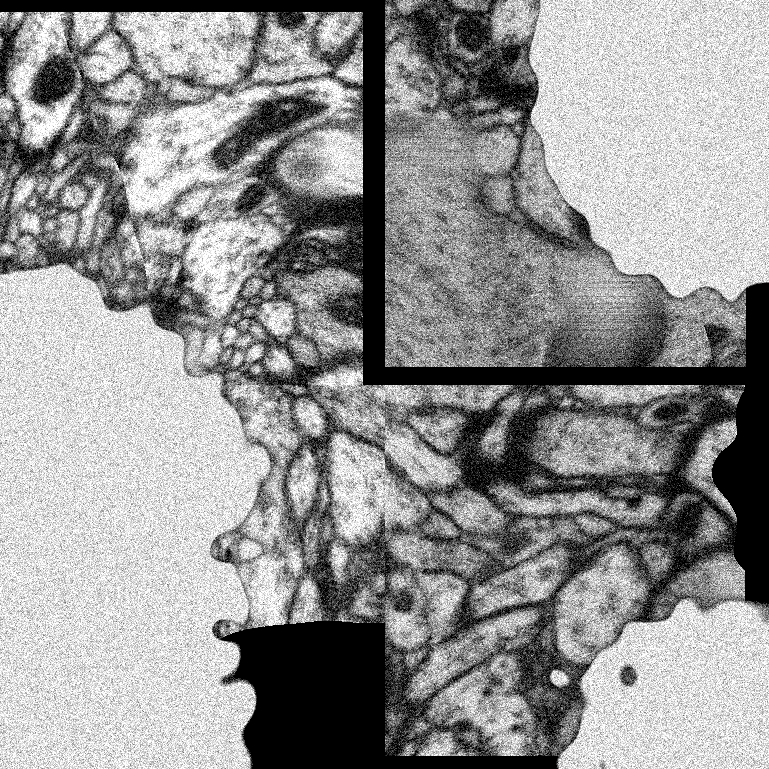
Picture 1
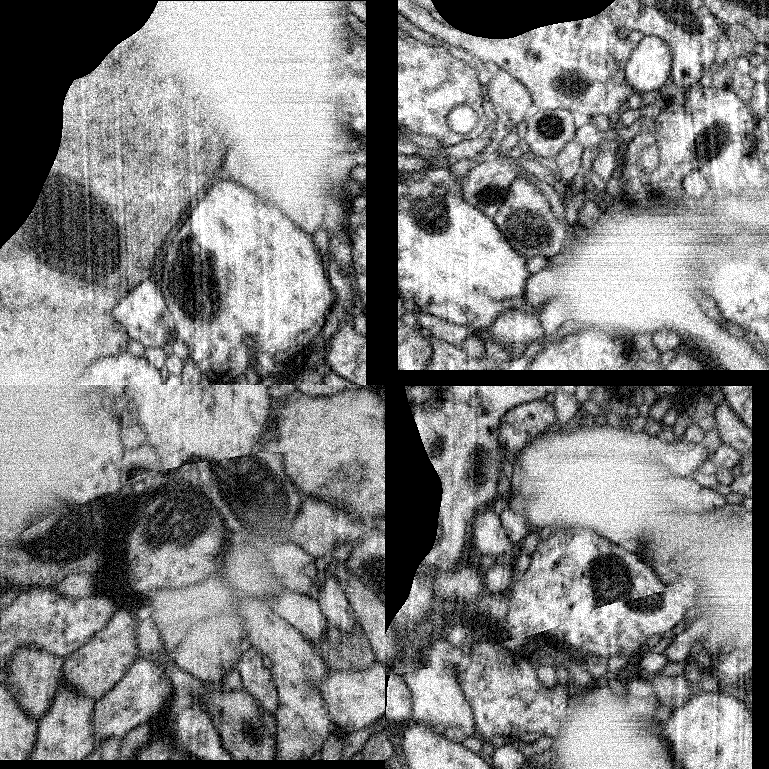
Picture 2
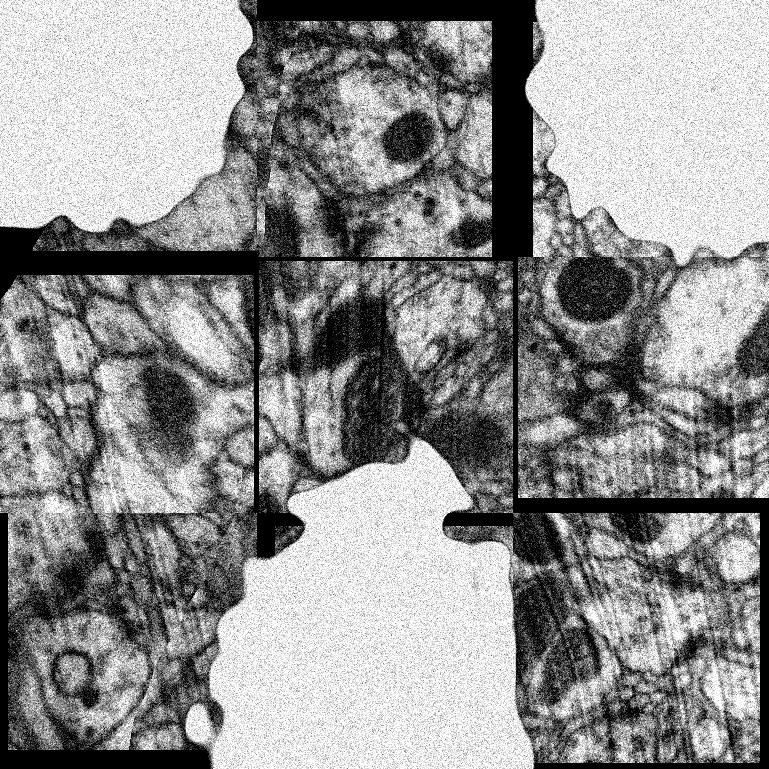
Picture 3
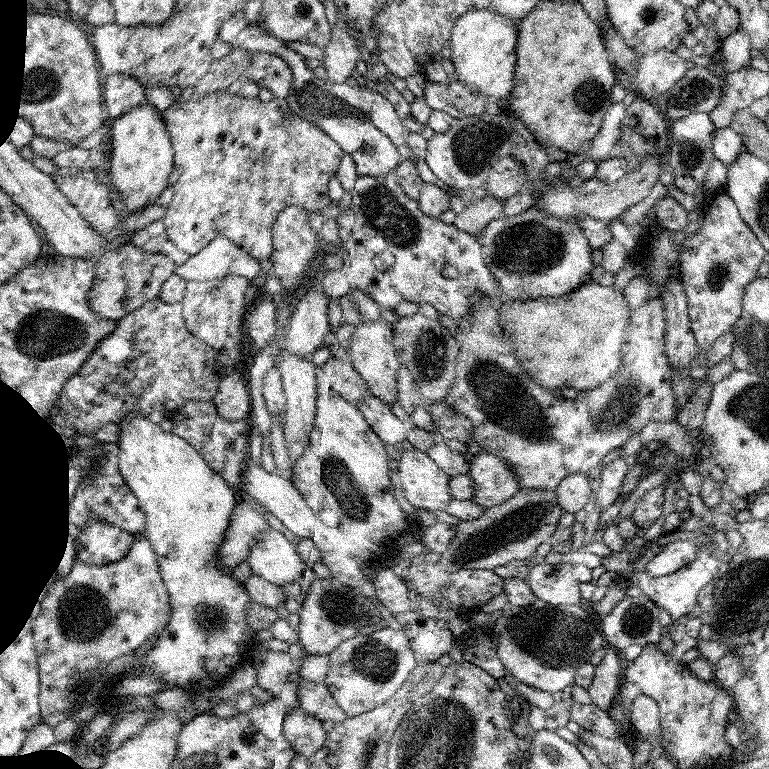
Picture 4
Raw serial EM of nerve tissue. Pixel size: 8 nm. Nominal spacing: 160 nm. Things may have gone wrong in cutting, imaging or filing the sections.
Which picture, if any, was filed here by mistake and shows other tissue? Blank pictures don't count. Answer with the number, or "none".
4

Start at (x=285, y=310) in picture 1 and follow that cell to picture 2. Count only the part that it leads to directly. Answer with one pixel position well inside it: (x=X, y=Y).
(x=687, y=495)

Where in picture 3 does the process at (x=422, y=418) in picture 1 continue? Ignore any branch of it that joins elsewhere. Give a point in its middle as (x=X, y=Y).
(x=193, y=532)

